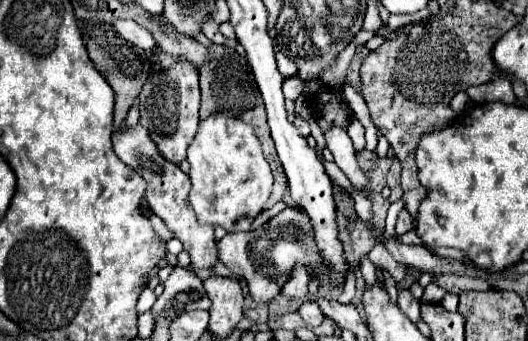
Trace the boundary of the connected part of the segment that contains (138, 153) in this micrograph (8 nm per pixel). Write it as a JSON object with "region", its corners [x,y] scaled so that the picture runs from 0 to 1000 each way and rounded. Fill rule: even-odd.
{"region":[[[263,358],[256,370],[229,370],[214,387],[214,434],[218,452],[248,487],[256,504],[271,516],[278,534],[275,557],[275,587],[282,610],[320,663],[320,674],[347,710],[347,727],[362,745],[362,786],[366,792],[400,792],[403,774],[411,768],[411,727],[407,727],[407,698],[403,698],[403,669],[400,663],[377,663],[369,622],[358,604],[354,569],[362,557],[358,516],[343,504],[343,493],[328,475],[316,475],[301,440],[294,434],[294,416],[286,416],[286,399],[278,393],[278,375],[267,370]]]}

